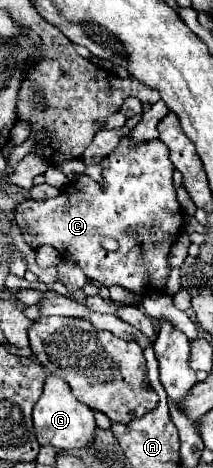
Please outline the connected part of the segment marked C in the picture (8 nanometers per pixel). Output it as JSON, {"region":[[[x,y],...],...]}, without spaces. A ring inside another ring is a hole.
{"region":[[[127,135],[121,139],[119,147],[101,161],[103,165],[103,185],[93,181],[91,177],[83,175],[73,185],[65,187],[57,197],[45,201],[23,201],[21,209],[17,209],[17,225],[19,229],[29,229],[37,237],[37,245],[51,245],[59,251],[59,255],[77,265],[85,271],[89,281],[97,281],[105,287],[121,285],[135,293],[145,293],[149,289],[163,291],[165,279],[169,275],[167,255],[171,245],[181,235],[183,213],[175,197],[173,187],[173,163],[169,161],[167,145],[159,139],[147,143],[135,143]],[[103,237],[113,237],[119,243],[117,251],[103,249]]]}

